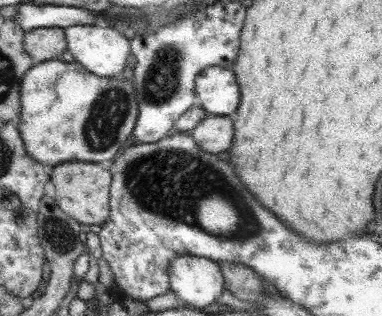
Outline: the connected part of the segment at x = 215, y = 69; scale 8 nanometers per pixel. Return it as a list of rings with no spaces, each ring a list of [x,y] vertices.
[[[209,66],[194,79],[193,91],[197,97],[197,105],[202,107],[206,114],[232,117],[239,105],[239,90],[231,69],[222,66]]]

